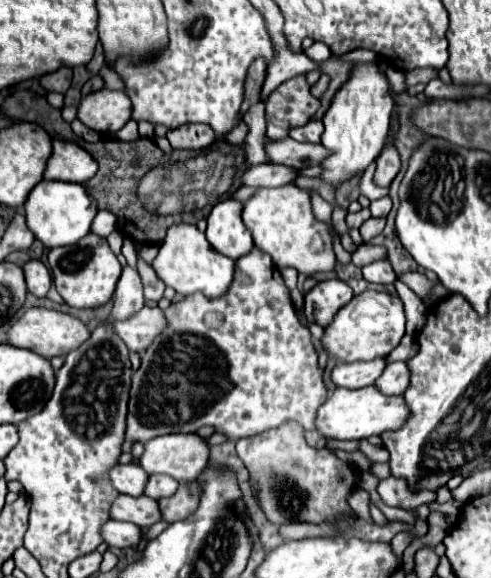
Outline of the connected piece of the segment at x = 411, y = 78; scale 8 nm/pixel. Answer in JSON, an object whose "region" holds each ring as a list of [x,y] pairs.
{"region":[[[414,69],[406,73],[406,85],[418,85],[418,83],[428,83],[430,79],[436,79],[438,71],[434,69]]]}

